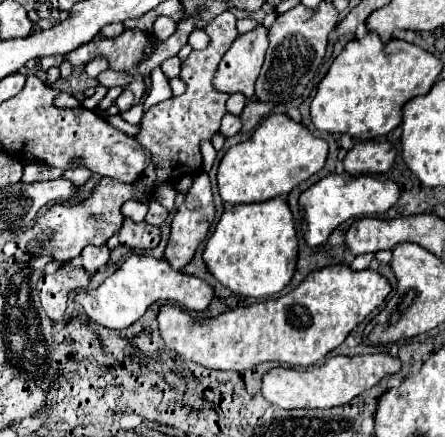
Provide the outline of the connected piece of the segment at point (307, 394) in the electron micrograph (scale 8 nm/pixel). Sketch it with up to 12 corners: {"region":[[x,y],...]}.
{"region":[[390,354],[272,368],[262,394],[280,408],[334,408],[396,374]]}

